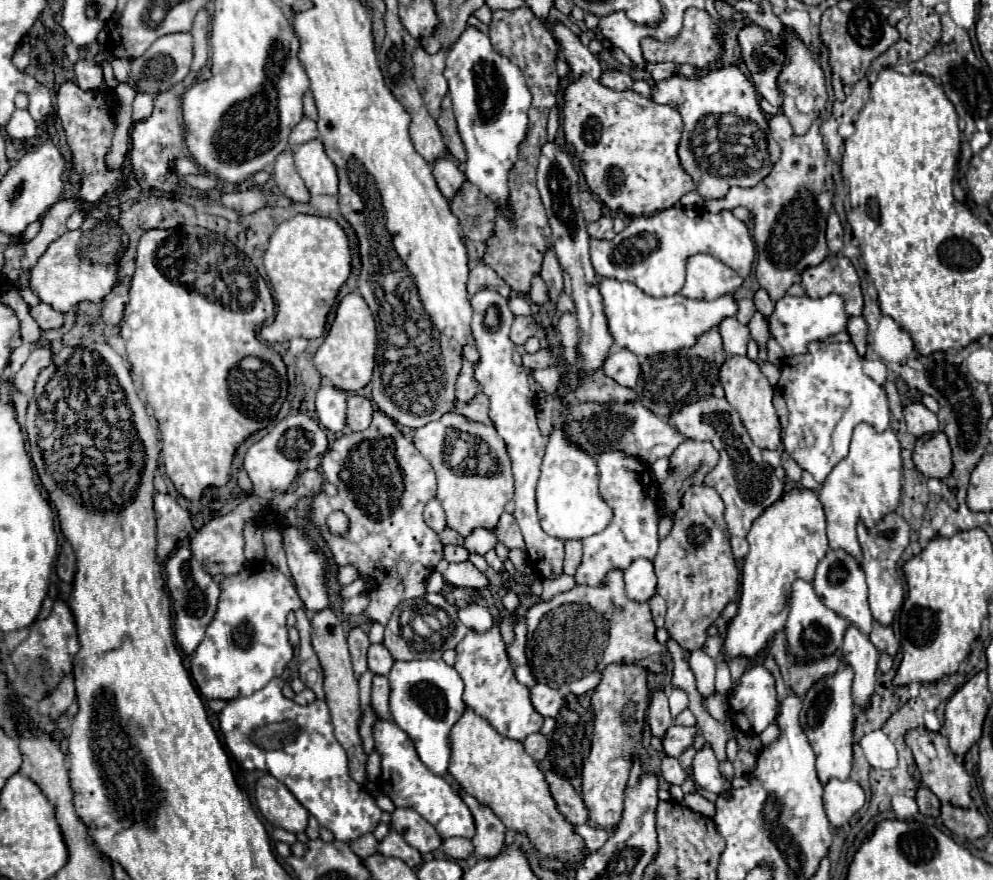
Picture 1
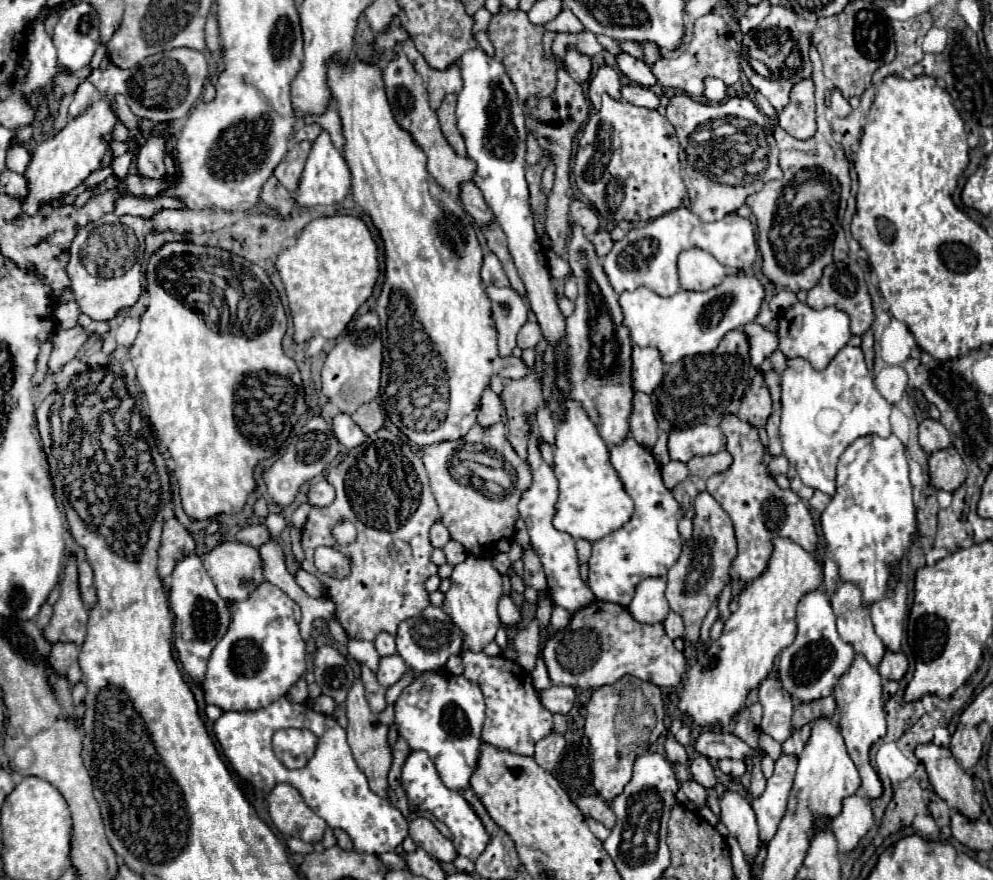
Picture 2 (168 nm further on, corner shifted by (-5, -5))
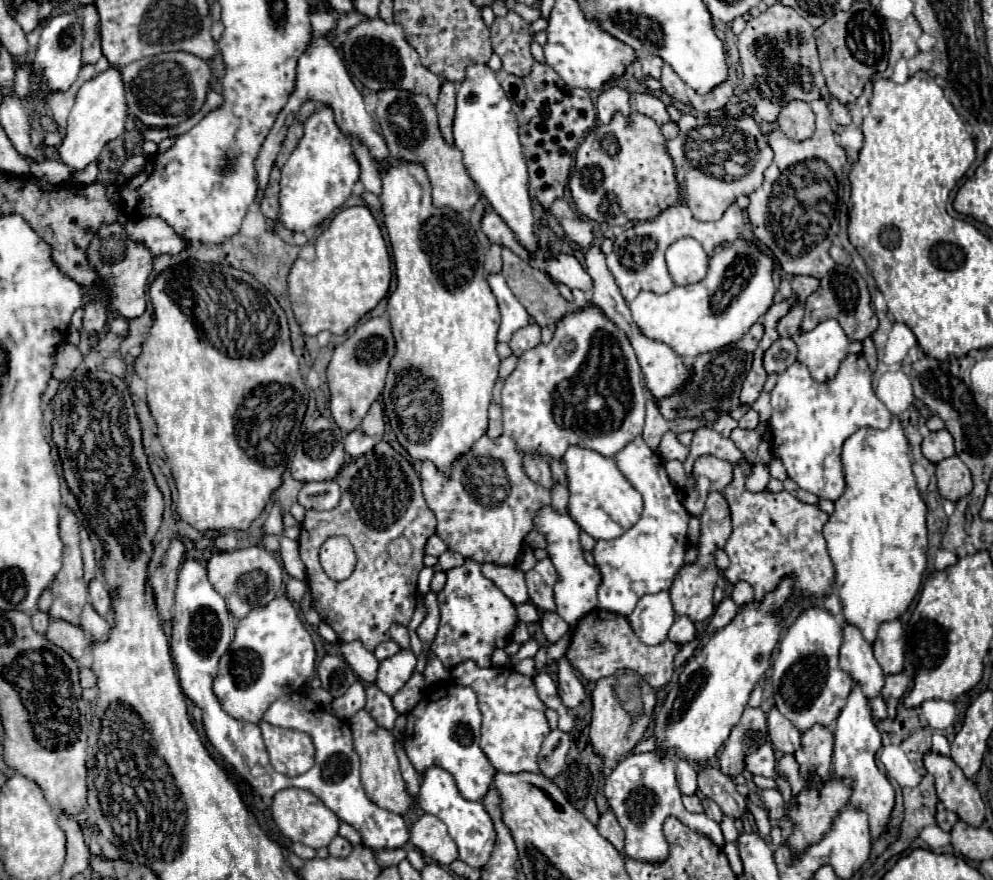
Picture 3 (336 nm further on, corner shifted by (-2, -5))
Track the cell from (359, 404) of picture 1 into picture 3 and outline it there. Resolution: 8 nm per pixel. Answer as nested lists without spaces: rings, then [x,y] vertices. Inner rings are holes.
[[[373,403],[367,415],[361,421],[361,431],[371,435],[371,437],[381,437],[385,431],[385,421],[383,421],[383,407],[379,403]]]

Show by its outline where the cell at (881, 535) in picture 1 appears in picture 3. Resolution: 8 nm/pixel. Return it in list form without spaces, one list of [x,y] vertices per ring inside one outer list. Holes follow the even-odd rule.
[[[899,619],[885,621],[879,625],[873,649],[885,673],[899,673],[903,669],[904,647],[905,636]]]

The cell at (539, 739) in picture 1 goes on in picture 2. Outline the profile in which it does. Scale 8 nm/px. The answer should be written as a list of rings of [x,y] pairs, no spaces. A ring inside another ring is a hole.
[[[550,733],[546,735],[544,739],[540,739],[536,743],[536,753],[534,753],[534,759],[536,763],[546,769],[546,771],[552,771],[556,767],[556,763],[560,761],[562,753],[564,753],[564,747],[566,747],[566,739],[562,733]]]

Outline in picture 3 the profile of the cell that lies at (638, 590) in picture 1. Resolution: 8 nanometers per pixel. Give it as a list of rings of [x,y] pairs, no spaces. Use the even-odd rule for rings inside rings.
[[[667,591],[645,595],[637,603],[635,611],[627,617],[633,631],[647,645],[657,645],[667,639],[667,631],[675,621],[675,611]]]

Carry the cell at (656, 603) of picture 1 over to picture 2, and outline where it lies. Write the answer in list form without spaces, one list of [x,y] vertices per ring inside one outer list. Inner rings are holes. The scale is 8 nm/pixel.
[[[668,613],[666,621],[664,621],[664,627],[666,627],[666,633],[670,639],[676,639],[676,637],[684,637],[684,621],[680,615],[676,613]]]

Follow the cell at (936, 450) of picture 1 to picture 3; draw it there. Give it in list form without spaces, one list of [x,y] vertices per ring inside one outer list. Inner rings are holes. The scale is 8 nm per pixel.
[[[957,455],[939,461],[935,467],[937,467],[937,489],[943,499],[957,501],[965,497],[973,487],[971,473]]]

